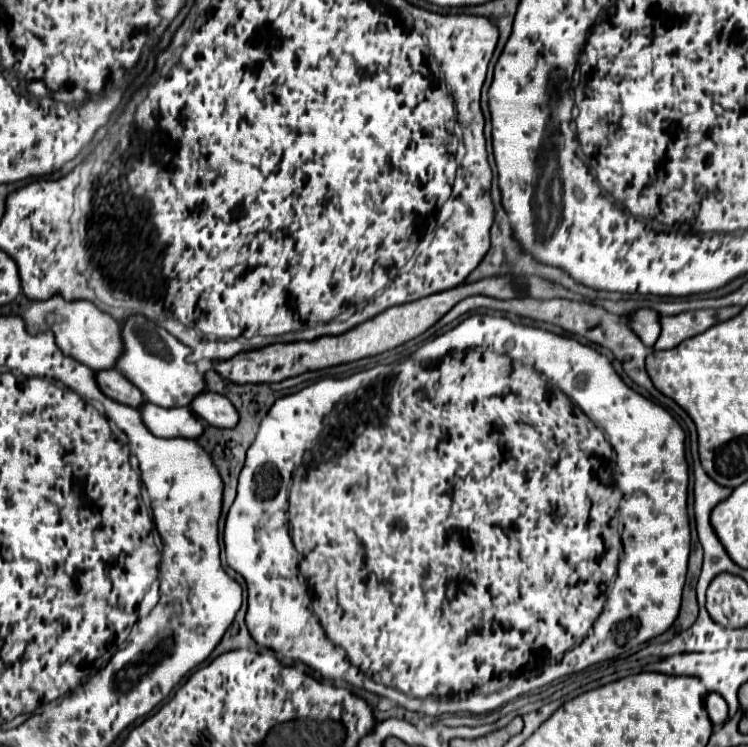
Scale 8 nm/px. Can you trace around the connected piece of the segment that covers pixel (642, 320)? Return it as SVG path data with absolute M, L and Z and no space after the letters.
M636 309L628 315L628 325L648 347L660 337L660 315L654 309Z

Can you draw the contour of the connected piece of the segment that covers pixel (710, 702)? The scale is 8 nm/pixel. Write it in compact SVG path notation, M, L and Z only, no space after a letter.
M708 693L706 695L706 709L708 709L708 715L712 717L712 723L716 727L726 723L726 719L728 719L728 705L718 693Z

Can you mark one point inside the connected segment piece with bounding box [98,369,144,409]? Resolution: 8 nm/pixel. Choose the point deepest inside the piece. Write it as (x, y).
(114, 384)

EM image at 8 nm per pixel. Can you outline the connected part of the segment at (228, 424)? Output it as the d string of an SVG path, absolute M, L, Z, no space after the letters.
M206 391L200 397L196 397L192 401L192 409L212 427L234 429L240 421L236 407L224 395L218 395L212 391Z

